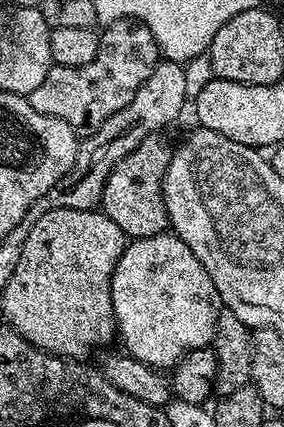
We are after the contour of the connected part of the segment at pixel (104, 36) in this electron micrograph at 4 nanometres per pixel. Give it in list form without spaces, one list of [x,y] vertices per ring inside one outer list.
[[[119,19],[107,24],[100,31],[100,48],[94,61],[81,67],[53,65],[46,73],[46,77],[43,78],[42,85],[30,92],[26,98],[30,105],[34,105],[34,109],[38,113],[46,113],[50,117],[58,117],[62,121],[66,121],[77,133],[84,133],[84,131],[92,133],[110,117],[114,117],[114,113],[126,109],[126,105],[130,105],[130,101],[134,101],[134,93],[138,93],[138,89],[146,81],[146,77],[150,77],[150,73],[156,68],[157,63],[161,62],[161,59],[160,46],[156,43],[156,38],[150,33],[148,27],[131,19]]]

